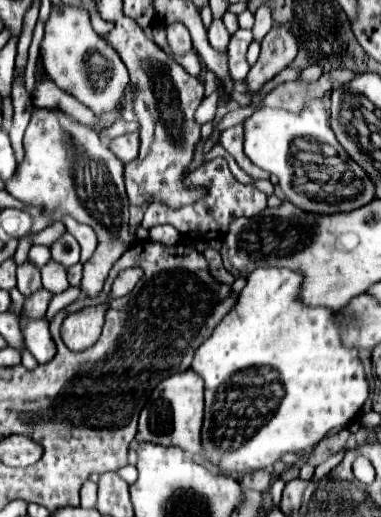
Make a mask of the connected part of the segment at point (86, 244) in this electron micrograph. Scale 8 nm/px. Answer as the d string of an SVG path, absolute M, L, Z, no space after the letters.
M70 215L62 217L62 223L66 225L68 233L72 233L72 235L76 237L76 241L80 243L80 247L82 247L82 257L80 257L80 261L86 263L86 261L92 257L94 249L98 247L98 239L96 239L96 235L94 235L94 229L90 229L88 225L78 223L78 221L72 219Z

